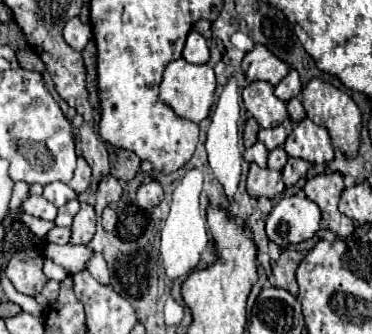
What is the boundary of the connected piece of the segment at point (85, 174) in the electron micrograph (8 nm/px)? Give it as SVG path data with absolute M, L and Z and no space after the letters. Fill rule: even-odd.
M79 156L69 186L71 186L77 194L81 194L81 192L85 192L85 190L89 188L89 184L91 184L91 168L89 168L89 164L85 162L85 158Z

